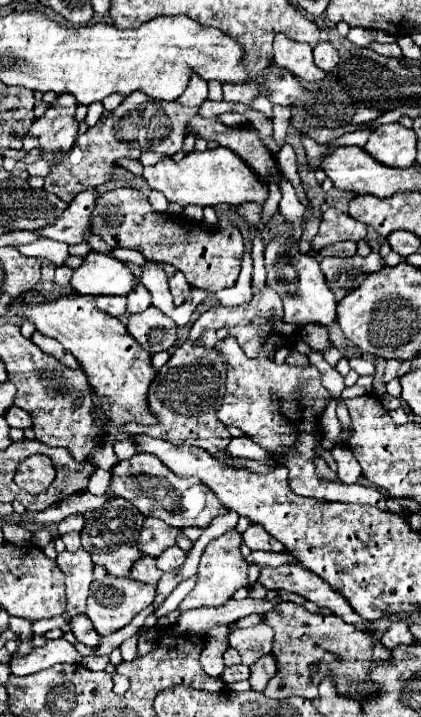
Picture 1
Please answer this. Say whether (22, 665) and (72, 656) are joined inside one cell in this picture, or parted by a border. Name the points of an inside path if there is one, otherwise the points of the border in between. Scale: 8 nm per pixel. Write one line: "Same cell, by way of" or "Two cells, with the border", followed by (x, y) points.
Same cell, by way of (29, 666)

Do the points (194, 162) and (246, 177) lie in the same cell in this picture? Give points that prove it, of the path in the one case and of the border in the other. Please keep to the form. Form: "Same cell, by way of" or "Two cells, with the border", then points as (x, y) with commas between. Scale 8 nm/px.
Same cell, by way of (242, 175)

